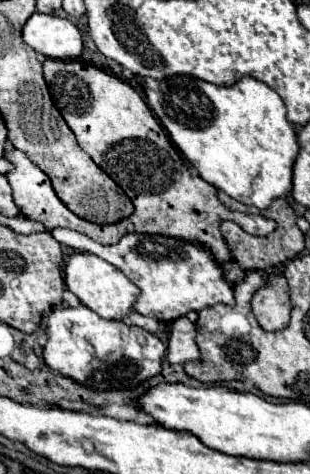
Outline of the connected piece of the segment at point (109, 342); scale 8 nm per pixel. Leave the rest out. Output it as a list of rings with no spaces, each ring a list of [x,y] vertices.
[[[85,305],[53,309],[47,321],[47,345],[43,359],[47,367],[89,389],[113,391],[135,389],[161,373],[165,345],[149,331],[123,321],[103,319]]]

